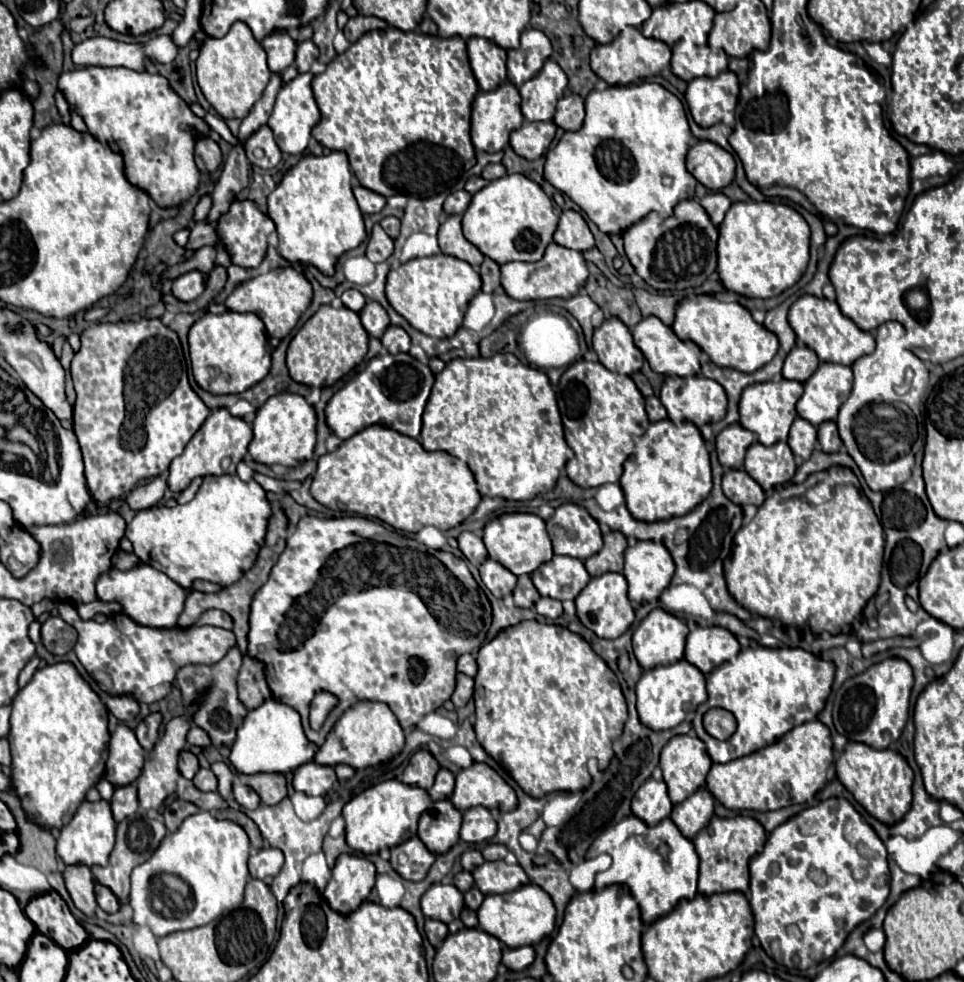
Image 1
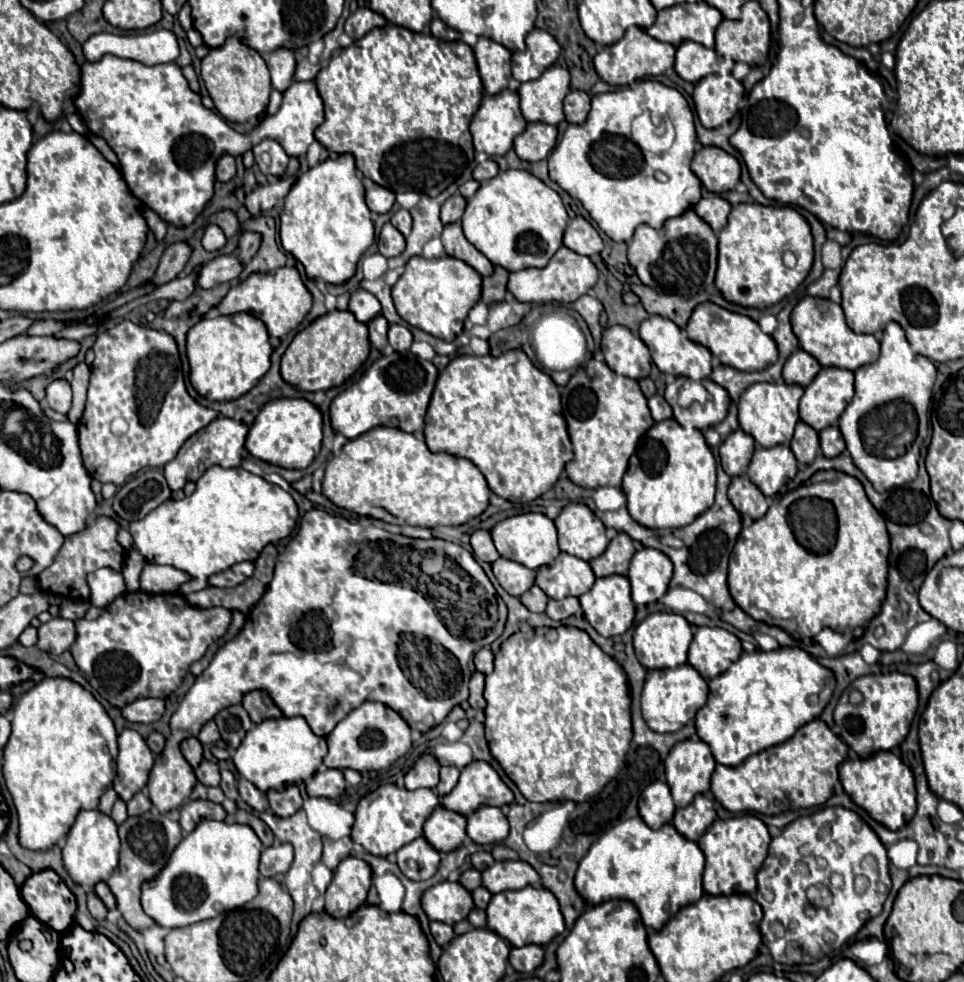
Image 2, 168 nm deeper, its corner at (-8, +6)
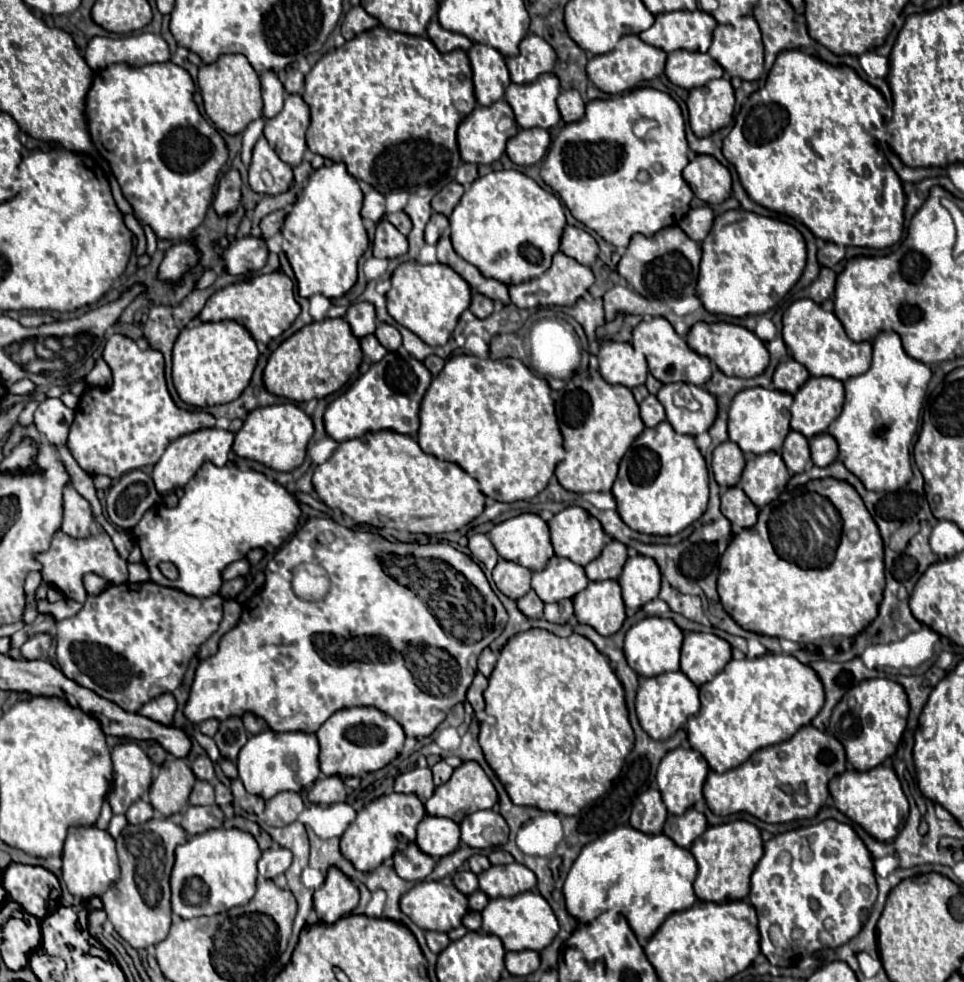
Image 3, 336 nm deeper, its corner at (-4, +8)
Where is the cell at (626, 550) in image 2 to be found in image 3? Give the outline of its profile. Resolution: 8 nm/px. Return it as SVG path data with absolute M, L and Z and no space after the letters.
M610 540L602 554L586 566L586 576L590 580L616 580L622 574L626 558L628 548L618 540Z

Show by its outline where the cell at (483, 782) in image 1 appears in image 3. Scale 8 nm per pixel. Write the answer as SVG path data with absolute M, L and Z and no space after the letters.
M462 762L452 778L438 786L434 796L430 800L426 800L426 812L430 816L444 816L444 818L452 818L454 822L462 822L464 816L476 812L476 810L488 810L498 802L498 792L494 788L494 784L490 782L490 778L486 776L486 772L482 770L482 766L478 762Z

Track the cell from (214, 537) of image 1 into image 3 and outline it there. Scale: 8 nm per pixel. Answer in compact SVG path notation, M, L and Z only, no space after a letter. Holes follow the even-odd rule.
M206 462L186 484L186 492L174 508L156 506L146 510L128 534L140 546L152 582L206 598L220 590L222 570L230 562L244 558L252 548L280 548L294 532L298 518L298 502L282 484L268 480L256 470L238 470L236 466L218 468ZM160 562L172 562L180 572L178 580L172 582L160 574Z

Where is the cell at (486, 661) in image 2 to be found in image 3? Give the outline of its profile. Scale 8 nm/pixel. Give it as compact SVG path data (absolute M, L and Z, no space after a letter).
M486 648L486 650L482 650L482 654L478 656L478 670L488 678L490 672L492 672L492 668L494 668L494 662L496 662L496 654L494 654L490 648Z

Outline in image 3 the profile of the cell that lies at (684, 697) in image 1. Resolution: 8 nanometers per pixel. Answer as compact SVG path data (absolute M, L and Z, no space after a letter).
M664 672L658 676L642 678L638 694L636 694L636 714L640 726L650 734L654 740L670 738L678 728L682 728L688 716L700 710L698 700L698 686L684 674L684 672Z

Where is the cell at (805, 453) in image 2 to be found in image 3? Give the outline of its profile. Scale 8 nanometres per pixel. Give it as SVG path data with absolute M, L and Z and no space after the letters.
M790 430L790 434L786 436L784 442L784 450L782 450L782 458L788 466L788 470L792 474L802 472L806 462L810 460L810 446L808 446L808 438L796 430Z

